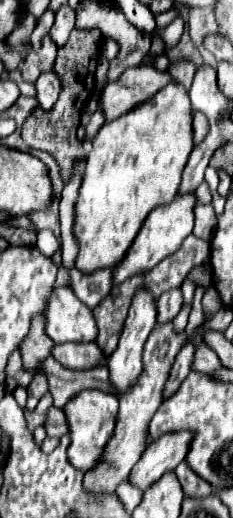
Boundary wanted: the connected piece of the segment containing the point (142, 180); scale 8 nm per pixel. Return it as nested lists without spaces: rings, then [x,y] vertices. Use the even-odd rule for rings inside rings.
[[[172,81],[152,101],[144,101],[136,109],[124,113],[116,121],[108,121],[100,127],[92,139],[92,151],[86,157],[86,167],[82,175],[80,197],[76,201],[76,223],[74,235],[80,247],[76,267],[84,273],[92,273],[102,267],[114,267],[132,245],[136,233],[140,231],[148,213],[160,205],[166,205],[176,197],[184,165],[188,163],[188,153],[194,147],[194,129],[192,129],[192,103],[188,91],[182,83]]]

